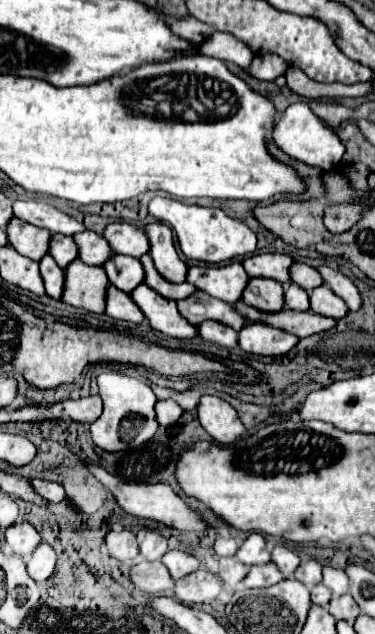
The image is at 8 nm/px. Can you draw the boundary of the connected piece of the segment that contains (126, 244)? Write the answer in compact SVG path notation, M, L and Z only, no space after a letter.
M109 223L103 231L103 237L109 241L111 249L121 255L141 257L149 251L149 241L141 227L133 227L127 223Z

